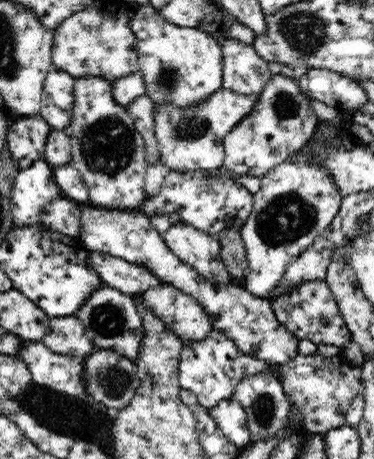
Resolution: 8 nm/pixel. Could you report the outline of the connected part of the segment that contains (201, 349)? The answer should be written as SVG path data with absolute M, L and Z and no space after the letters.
M213 329L202 341L186 343L180 352L179 384L194 393L198 403L209 410L222 399L228 399L238 382L246 376L263 372L269 363L242 353L238 346L220 330Z

